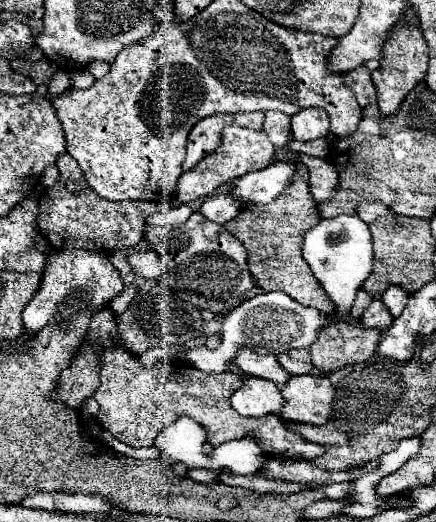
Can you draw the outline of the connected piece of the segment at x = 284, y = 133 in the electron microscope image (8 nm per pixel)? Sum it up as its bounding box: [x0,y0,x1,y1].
[264,111,294,159]

